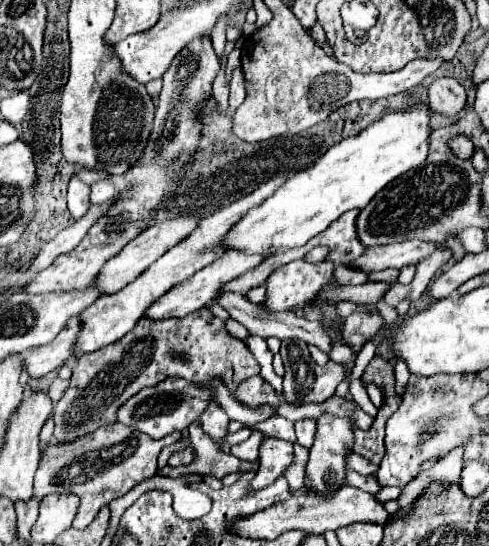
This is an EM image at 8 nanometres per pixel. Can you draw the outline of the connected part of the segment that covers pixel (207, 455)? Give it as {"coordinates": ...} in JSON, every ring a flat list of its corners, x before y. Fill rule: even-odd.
{"coordinates":[[199,421,192,423,188,432,195,453,193,463,183,465,183,467,167,465,167,467,161,469,161,475,181,477,181,475,187,475,187,473,199,473,199,475,215,475,217,479,221,479,223,475,233,473,233,471,257,471,259,459,251,463,251,461,237,459,231,453,219,451,217,443,207,437,207,433,202,430]]}

